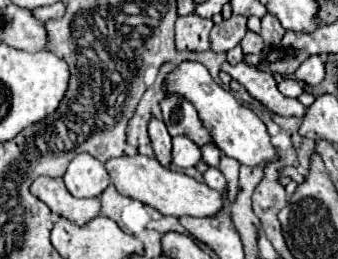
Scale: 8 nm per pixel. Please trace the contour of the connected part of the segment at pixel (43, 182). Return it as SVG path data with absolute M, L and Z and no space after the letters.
M39 176L33 180L31 194L43 200L55 216L65 216L75 224L85 224L99 216L99 198L75 198L67 192L61 178Z

